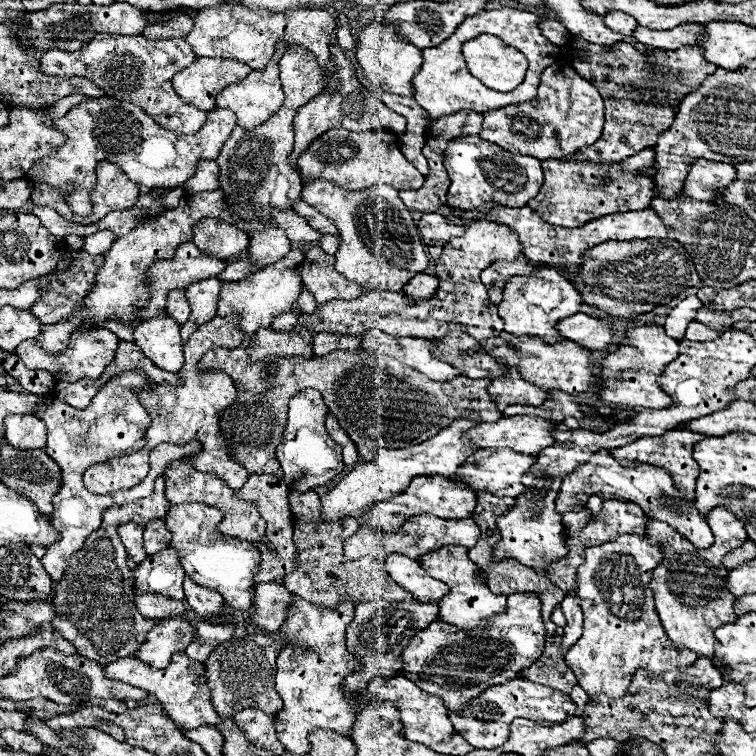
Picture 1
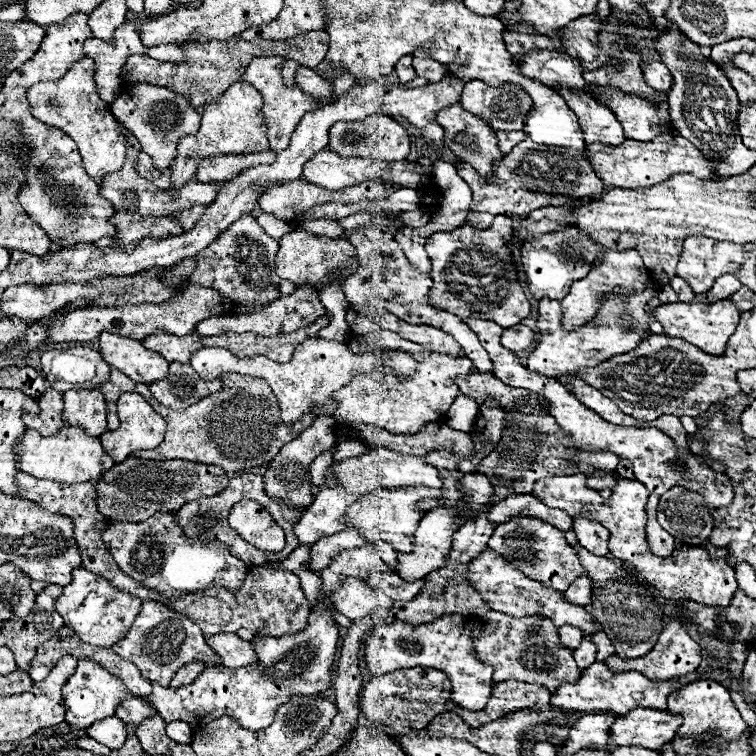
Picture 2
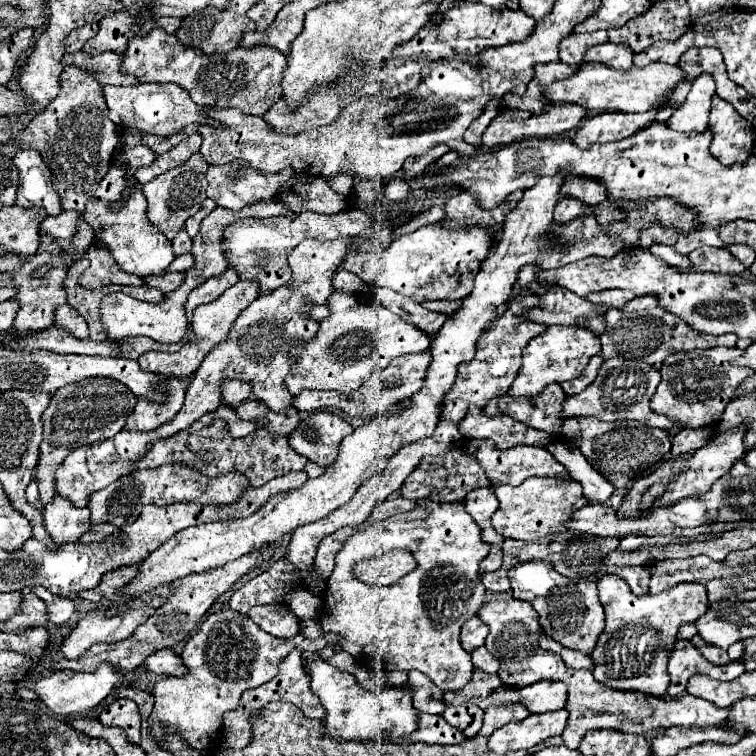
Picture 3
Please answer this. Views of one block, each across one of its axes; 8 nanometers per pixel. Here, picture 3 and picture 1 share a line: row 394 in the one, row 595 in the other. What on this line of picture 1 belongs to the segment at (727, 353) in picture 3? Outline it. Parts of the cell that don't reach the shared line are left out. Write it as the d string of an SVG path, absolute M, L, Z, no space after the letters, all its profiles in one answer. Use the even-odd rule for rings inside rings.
M646 514L646 534L652 542L662 546L662 554L664 554L662 564L652 572L650 588L654 592L656 610L658 610L658 616L662 620L662 626L668 638L676 644L684 644L686 648L696 650L698 656L712 658L714 646L718 644L714 638L714 630L736 620L734 610L732 610L734 596L726 588L728 570L724 570L722 558L730 550L742 546L748 540L744 532L744 524L740 520L734 520L732 548L718 548L722 544L710 546L706 550L694 548L682 534L672 530L672 526L664 522L656 522L648 514ZM690 556L694 558L694 562L690 562Z

